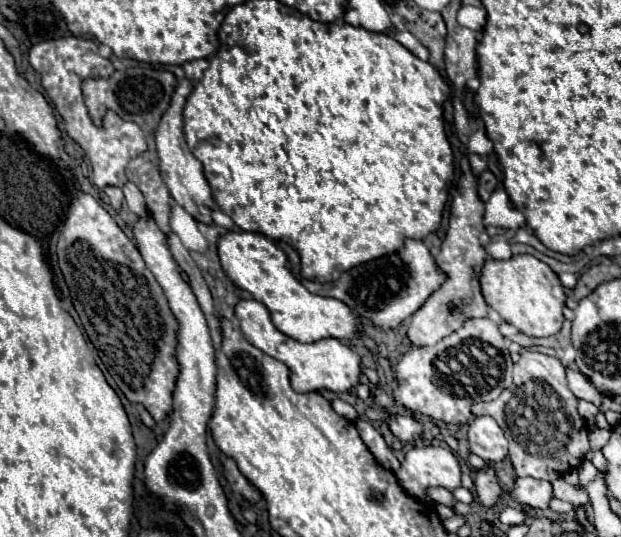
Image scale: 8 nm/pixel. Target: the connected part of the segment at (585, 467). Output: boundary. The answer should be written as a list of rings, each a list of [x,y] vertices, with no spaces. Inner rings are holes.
[[[590,460],[582,462],[582,466],[578,468],[578,474],[580,474],[580,484],[582,486],[588,486],[592,480],[598,478],[598,470],[594,468],[594,464]]]

